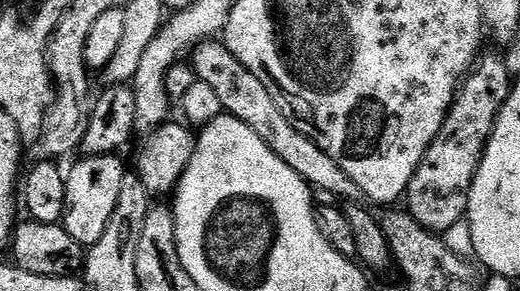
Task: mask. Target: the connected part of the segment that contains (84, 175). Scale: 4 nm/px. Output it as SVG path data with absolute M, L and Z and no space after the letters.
M117 153L82 156L71 170L65 171L64 225L68 236L72 236L72 240L76 240L84 248L98 243L100 236L104 236L104 228L108 228L108 220L112 220L112 212L116 212L116 200L120 198L120 184L123 183L123 176L128 173L118 157Z

